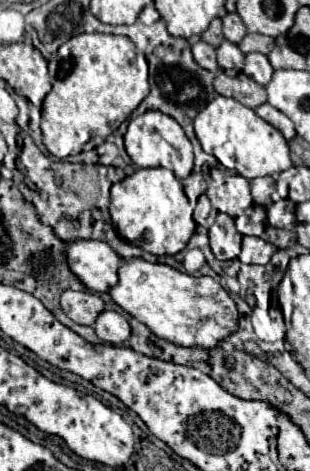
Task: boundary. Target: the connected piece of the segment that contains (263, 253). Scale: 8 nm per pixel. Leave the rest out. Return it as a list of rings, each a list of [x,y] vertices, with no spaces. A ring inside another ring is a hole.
[[[242,237],[242,253],[238,255],[238,259],[242,263],[266,265],[274,251],[276,251],[276,247],[260,237]]]

